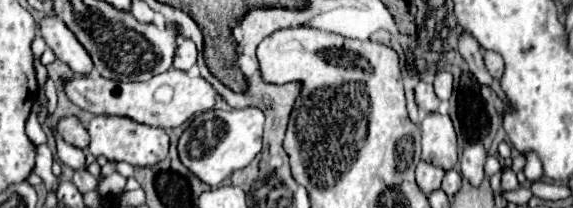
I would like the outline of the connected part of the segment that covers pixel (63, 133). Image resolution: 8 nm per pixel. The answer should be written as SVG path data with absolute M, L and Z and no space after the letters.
M65 116L65 118L61 118L59 124L57 124L57 134L59 134L65 142L69 142L69 144L73 144L73 146L77 146L77 148L83 148L83 150L85 150L87 144L89 144L89 134L87 134L87 130L83 128L81 120L75 118L75 116Z

